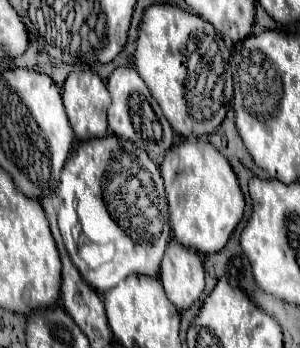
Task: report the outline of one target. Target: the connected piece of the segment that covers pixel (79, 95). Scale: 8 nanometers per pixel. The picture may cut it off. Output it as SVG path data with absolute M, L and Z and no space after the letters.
M71 72L63 84L63 104L69 118L69 124L79 140L101 138L107 134L107 106L109 106L109 92L105 90L103 80L95 72Z

